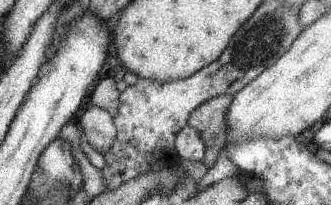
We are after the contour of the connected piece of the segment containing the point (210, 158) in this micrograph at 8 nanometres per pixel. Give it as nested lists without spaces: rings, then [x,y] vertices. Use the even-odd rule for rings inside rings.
[[[234,95],[211,97],[200,104],[188,118],[188,125],[192,126],[203,139],[206,153],[201,160],[210,169],[219,153],[224,152],[226,146],[226,114]]]

